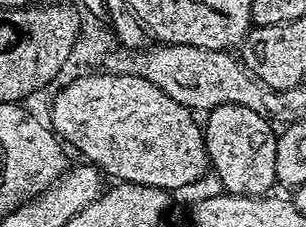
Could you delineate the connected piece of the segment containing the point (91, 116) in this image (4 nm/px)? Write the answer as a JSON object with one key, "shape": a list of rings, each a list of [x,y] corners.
{"shape":[[[106,71],[101,76],[97,75],[79,77],[53,96],[53,109],[48,119],[54,133],[70,149],[78,148],[88,163],[101,169],[106,177],[114,176],[114,181],[162,188],[170,194],[176,193],[176,188],[191,187],[204,172],[210,171],[211,161],[205,149],[205,134],[192,111],[168,97],[146,78],[116,76]]]}

